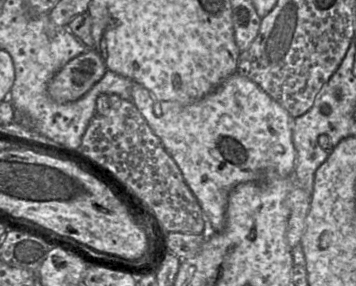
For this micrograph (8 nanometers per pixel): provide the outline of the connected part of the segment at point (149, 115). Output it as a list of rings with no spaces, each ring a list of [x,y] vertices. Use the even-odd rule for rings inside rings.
[[[238,72],[193,104],[158,101],[162,113],[160,117],[154,114],[153,96],[136,82],[131,85],[131,102],[180,169],[204,213],[211,233],[224,230],[228,199],[235,186],[288,178],[294,174],[294,118],[255,82]]]

